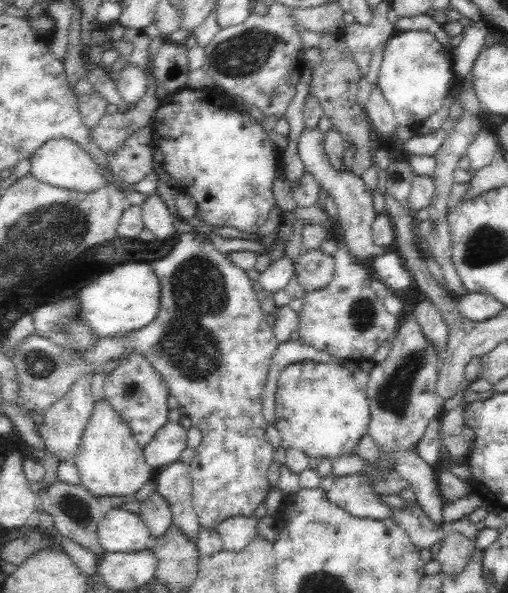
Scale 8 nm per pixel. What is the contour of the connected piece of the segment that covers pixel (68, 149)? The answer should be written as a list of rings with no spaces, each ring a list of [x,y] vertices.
[[[68,138],[48,140],[30,156],[30,174],[40,182],[68,190],[92,192],[108,182],[108,178],[94,162],[94,159],[76,142]]]

